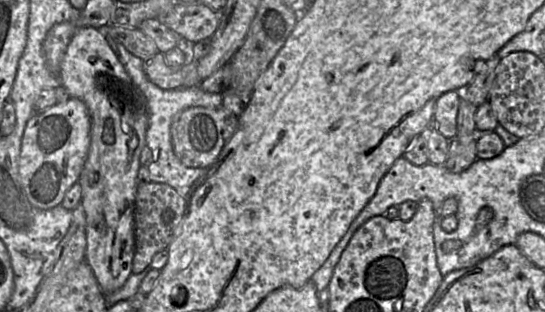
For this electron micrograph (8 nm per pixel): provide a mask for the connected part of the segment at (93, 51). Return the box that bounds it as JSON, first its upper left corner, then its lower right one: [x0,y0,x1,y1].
[60,27,149,295]

